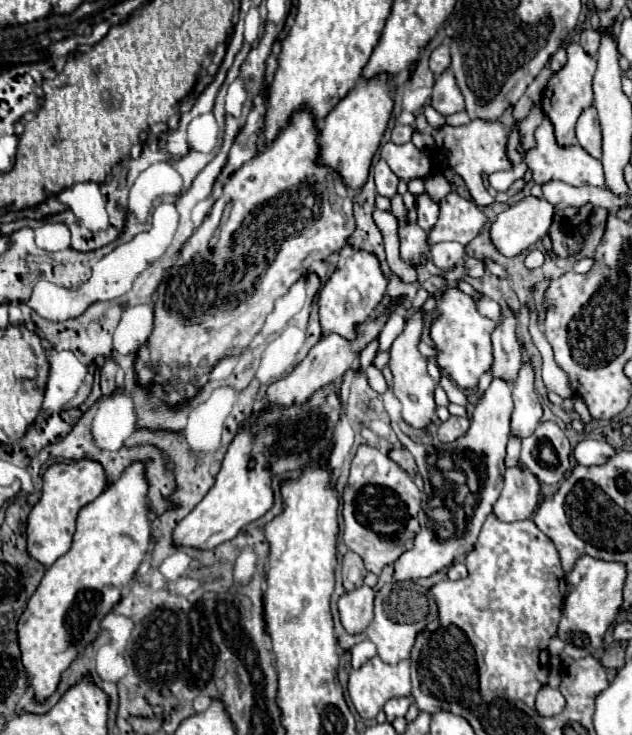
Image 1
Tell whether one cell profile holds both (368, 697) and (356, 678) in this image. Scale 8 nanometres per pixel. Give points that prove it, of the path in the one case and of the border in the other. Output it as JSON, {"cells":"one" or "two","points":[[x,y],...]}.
{"cells":"one","points":[[366,688]]}

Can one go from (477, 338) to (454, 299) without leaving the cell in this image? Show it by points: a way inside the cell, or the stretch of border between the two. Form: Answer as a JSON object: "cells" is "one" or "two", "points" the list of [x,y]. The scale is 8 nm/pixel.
{"cells":"one","points":[[465,319]]}

